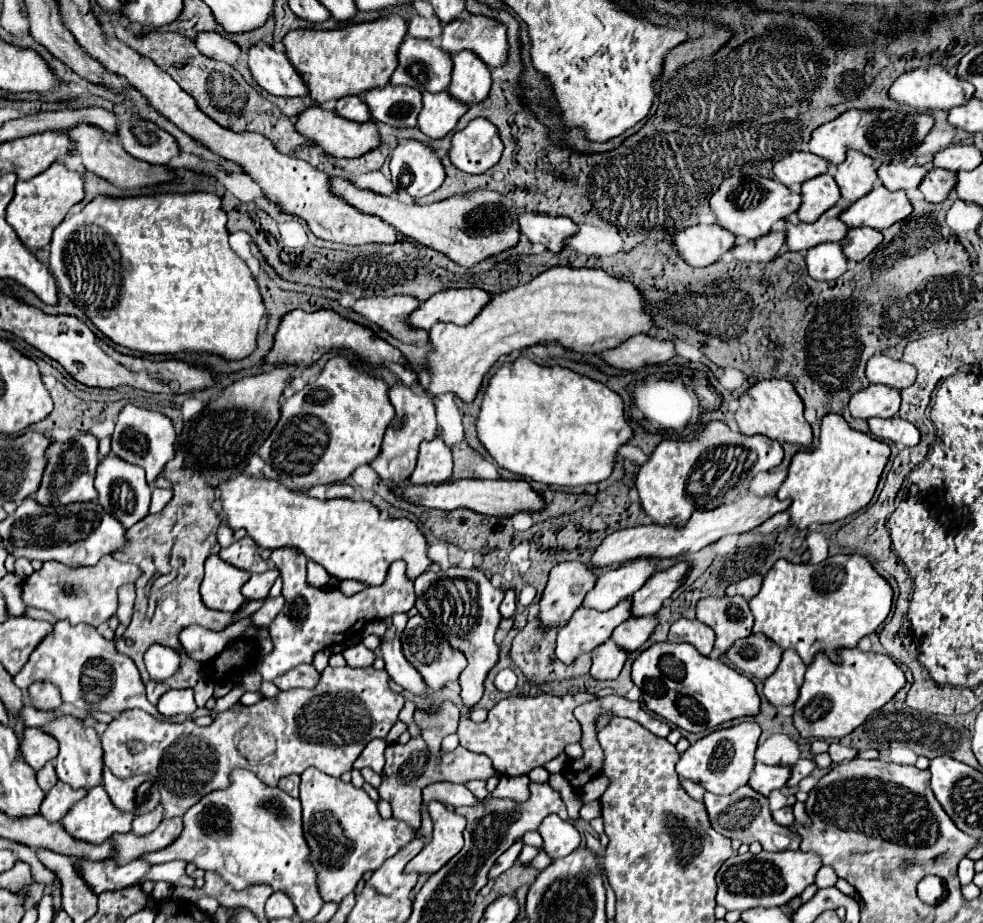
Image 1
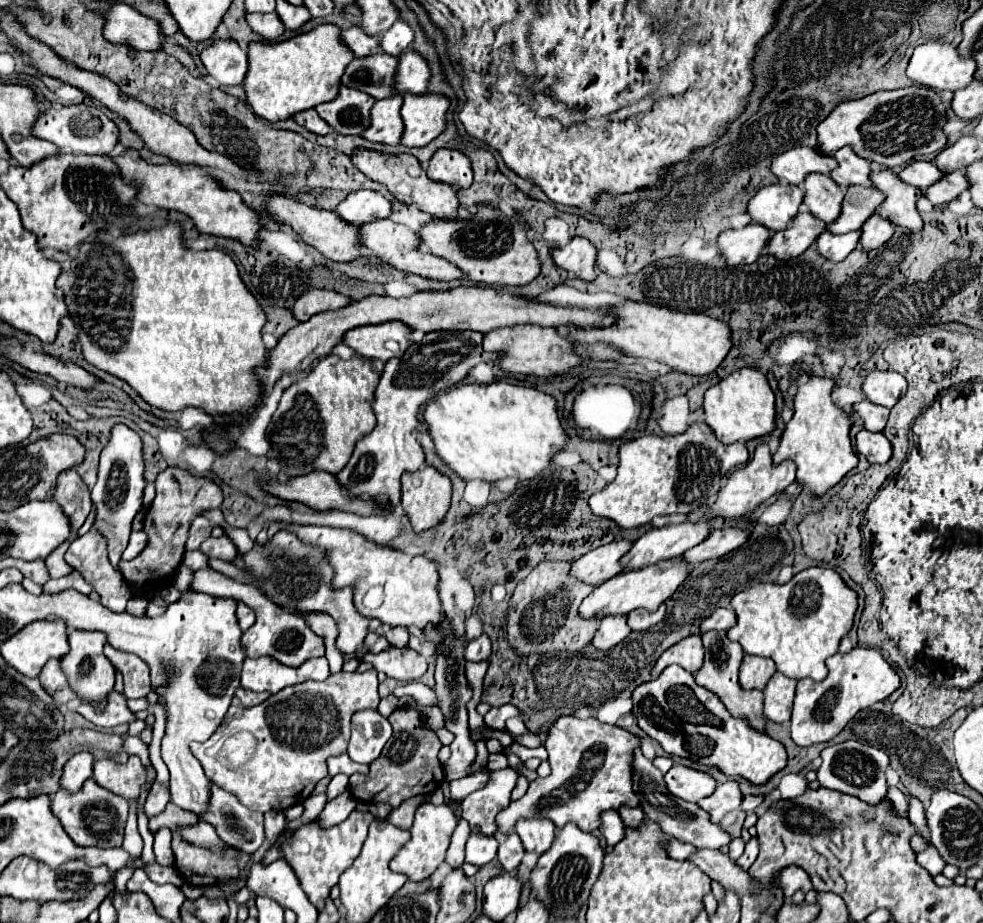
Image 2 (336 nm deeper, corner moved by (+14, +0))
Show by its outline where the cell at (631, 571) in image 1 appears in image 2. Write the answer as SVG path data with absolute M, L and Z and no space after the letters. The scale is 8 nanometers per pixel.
M708 521L680 523L680 525L666 525L660 529L650 529L620 559L620 565L624 571L634 571L646 565L656 565L658 561L682 557L684 551L702 543L708 535L710 535Z

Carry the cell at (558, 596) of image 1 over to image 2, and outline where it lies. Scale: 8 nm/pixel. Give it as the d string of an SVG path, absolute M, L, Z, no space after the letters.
M630 541L602 545L586 555L582 555L580 559L576 559L570 567L570 575L582 583L600 585L606 579L610 579L622 571L618 561L630 547L632 547Z

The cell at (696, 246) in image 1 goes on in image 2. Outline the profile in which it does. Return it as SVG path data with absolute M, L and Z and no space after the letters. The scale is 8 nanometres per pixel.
M750 223L742 229L726 229L718 235L716 245L722 259L728 265L742 265L754 263L762 253L770 233L762 225Z

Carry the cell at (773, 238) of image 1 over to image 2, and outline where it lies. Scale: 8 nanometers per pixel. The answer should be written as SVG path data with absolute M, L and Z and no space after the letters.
M802 209L784 231L778 231L770 237L766 243L766 253L778 259L794 259L816 241L824 227L824 221L812 217L806 209Z

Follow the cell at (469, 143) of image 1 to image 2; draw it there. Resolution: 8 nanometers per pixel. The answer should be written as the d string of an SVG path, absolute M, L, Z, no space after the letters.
M438 149L426 169L428 177L434 181L448 183L456 189L464 189L472 185L472 167L470 167L470 157L462 155L456 149Z

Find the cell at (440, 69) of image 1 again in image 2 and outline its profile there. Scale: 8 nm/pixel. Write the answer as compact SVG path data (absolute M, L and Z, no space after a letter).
M388 53L360 57L346 67L346 73L342 75L342 85L364 91L374 99L392 97L396 71L398 57L390 57Z

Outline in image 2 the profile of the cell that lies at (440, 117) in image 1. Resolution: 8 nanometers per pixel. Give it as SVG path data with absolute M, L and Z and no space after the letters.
M402 95L376 101L376 105L372 107L372 123L362 133L362 137L388 145L400 145L404 129L400 109L402 109Z

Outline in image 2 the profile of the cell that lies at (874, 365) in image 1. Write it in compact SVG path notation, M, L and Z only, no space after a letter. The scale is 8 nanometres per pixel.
M870 371L862 383L866 399L884 407L894 407L906 393L906 387L908 381L896 371Z

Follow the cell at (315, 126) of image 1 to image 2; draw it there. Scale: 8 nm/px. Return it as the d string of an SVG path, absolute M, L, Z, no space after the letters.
M358 147L350 155L354 165L370 179L380 181L388 187L388 191L404 203L416 203L422 211L430 213L432 217L454 217L458 215L458 199L456 189L450 189L450 185L442 185L442 181L432 181L426 171L420 167L418 159L414 155L402 153L402 155L386 155L380 151Z

